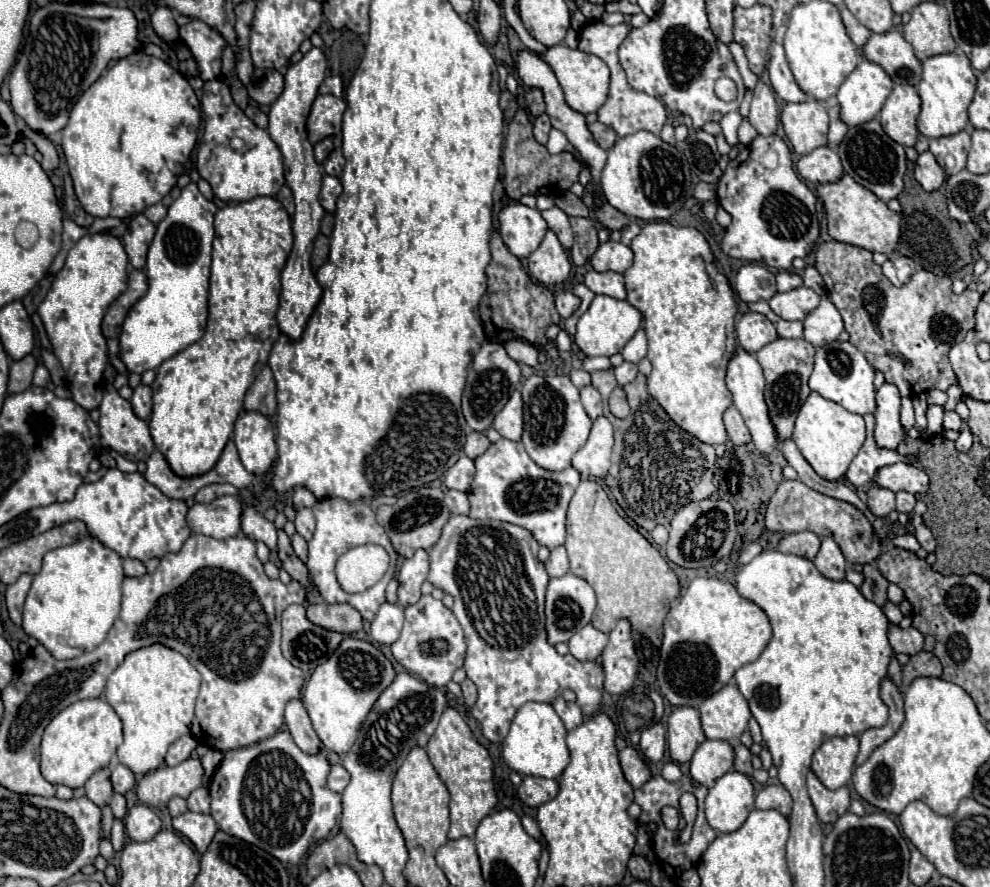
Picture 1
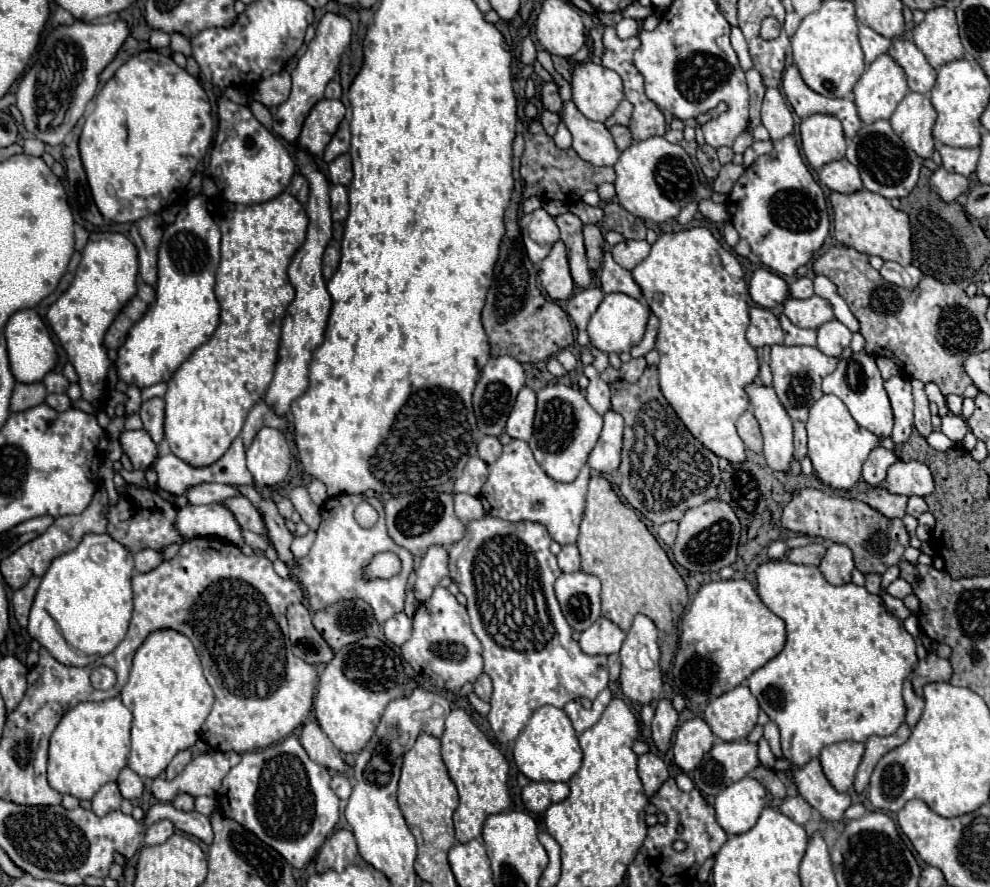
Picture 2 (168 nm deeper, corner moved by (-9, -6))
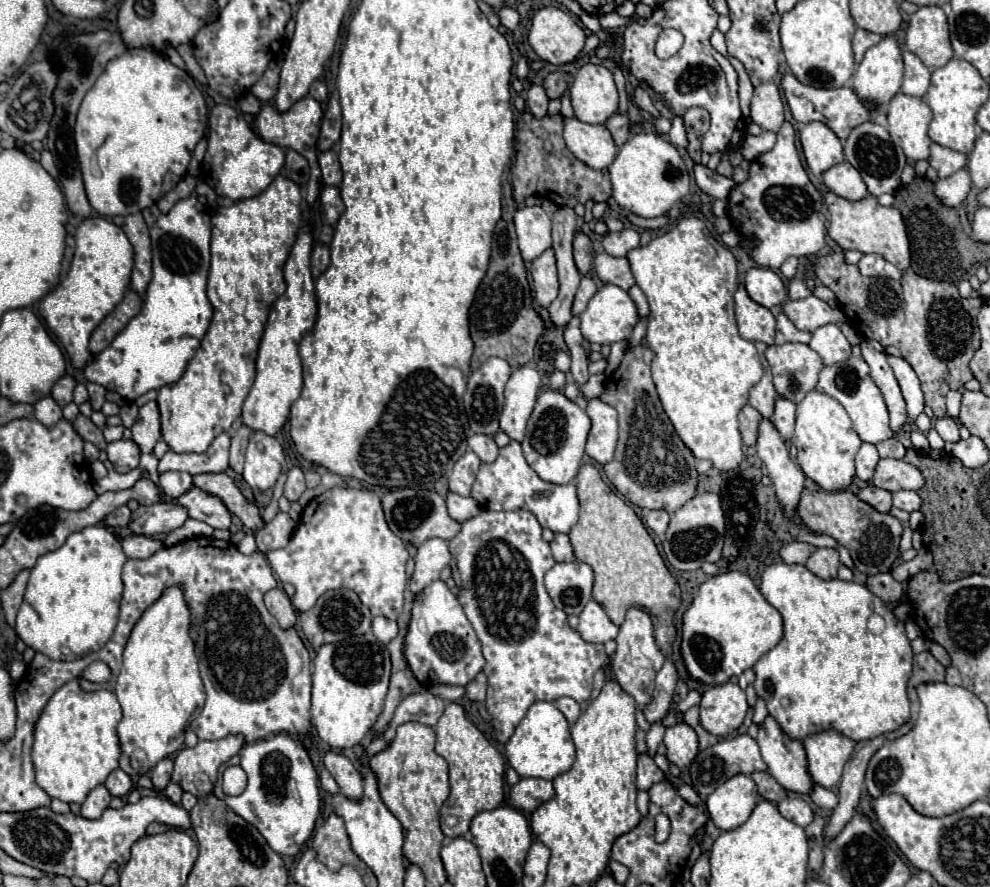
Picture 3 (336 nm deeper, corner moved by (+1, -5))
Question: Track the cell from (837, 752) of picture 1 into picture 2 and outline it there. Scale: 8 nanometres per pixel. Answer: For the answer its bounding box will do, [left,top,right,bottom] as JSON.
[819,742,865,792]

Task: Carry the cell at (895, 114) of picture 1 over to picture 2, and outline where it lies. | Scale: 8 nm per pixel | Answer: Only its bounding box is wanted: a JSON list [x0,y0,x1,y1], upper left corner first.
[891,92,937,158]

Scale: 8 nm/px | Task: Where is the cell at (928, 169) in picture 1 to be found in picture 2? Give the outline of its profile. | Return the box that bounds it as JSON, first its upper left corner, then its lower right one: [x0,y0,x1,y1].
[929,166,969,202]

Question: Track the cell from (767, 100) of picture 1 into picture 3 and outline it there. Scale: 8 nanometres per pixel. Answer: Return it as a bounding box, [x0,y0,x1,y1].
[751,81,783,131]

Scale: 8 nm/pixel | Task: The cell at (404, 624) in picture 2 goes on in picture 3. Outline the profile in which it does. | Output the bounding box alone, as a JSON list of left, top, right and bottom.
[373,617,397,643]

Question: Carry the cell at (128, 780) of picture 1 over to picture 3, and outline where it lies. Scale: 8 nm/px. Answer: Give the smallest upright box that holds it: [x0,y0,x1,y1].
[105,769,131,797]

